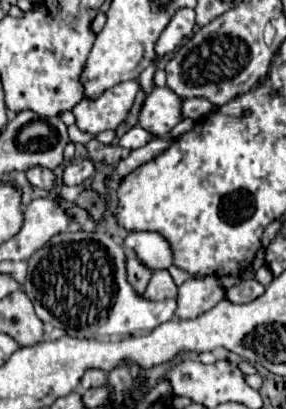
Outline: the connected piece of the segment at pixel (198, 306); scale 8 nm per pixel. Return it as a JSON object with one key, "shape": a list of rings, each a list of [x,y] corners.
{"shape":[[[215,276],[189,278],[179,286],[175,316],[181,320],[197,318],[203,312],[211,310],[219,300],[223,300],[223,296],[225,288],[219,284],[219,278]]]}

